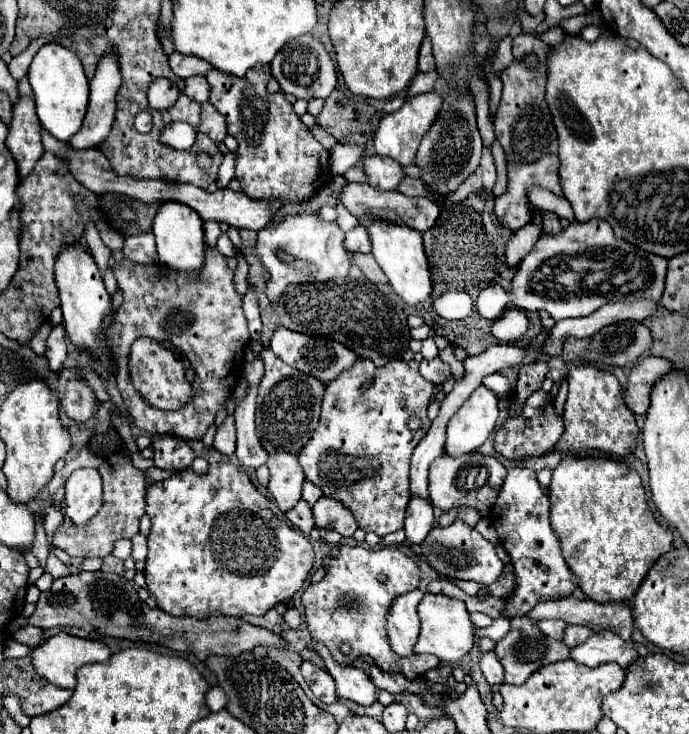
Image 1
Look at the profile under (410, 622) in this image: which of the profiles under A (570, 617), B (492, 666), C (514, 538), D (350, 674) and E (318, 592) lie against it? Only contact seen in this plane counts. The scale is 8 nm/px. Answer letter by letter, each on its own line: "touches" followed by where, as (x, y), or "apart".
A: apart
B: apart
C: apart
D: apart
E: touches (386, 624)

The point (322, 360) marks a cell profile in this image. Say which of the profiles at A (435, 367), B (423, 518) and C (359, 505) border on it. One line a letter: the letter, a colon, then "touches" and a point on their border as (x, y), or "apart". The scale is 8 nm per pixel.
A: apart
B: apart
C: touches (343, 371)

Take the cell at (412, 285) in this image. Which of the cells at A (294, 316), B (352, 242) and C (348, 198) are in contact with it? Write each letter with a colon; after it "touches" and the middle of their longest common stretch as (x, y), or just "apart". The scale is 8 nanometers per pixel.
A: touches (396, 293)
B: touches (368, 237)
C: touches (396, 223)

